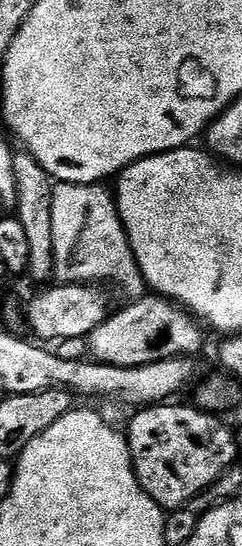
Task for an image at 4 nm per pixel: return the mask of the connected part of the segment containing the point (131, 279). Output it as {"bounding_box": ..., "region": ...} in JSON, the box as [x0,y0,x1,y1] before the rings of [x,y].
{"bounding_box":[51,182,146,290],"region":[[[57,182],[53,188],[53,203],[51,204],[51,232],[59,235],[65,242],[65,254],[69,259],[65,262],[65,274],[73,284],[106,284],[118,282],[125,290],[146,289],[145,280],[137,266],[135,256],[131,252],[131,244],[127,240],[127,232],[123,228],[121,218],[117,214],[117,203],[114,195],[104,190],[104,185],[80,186],[70,182]]]}

